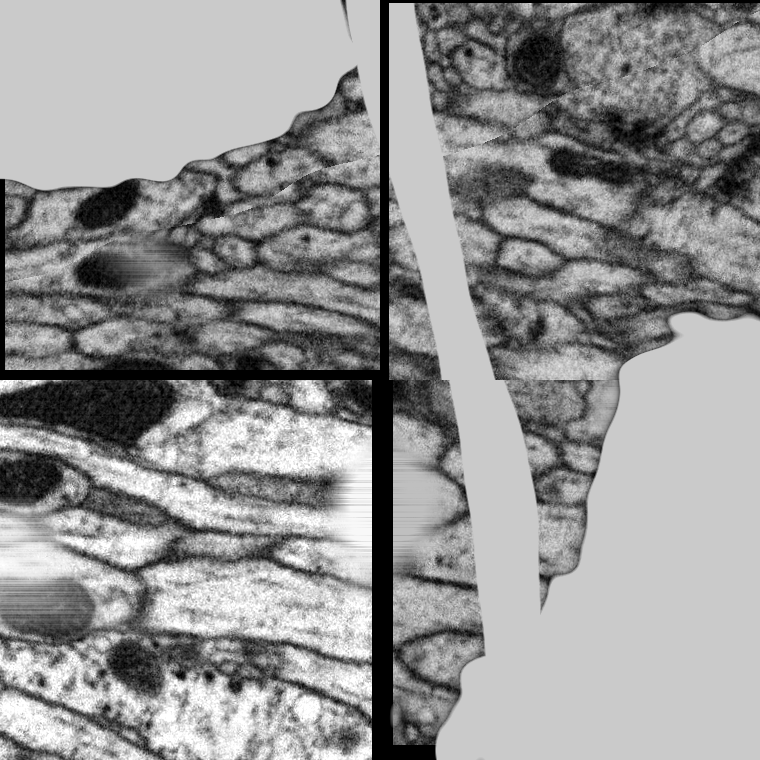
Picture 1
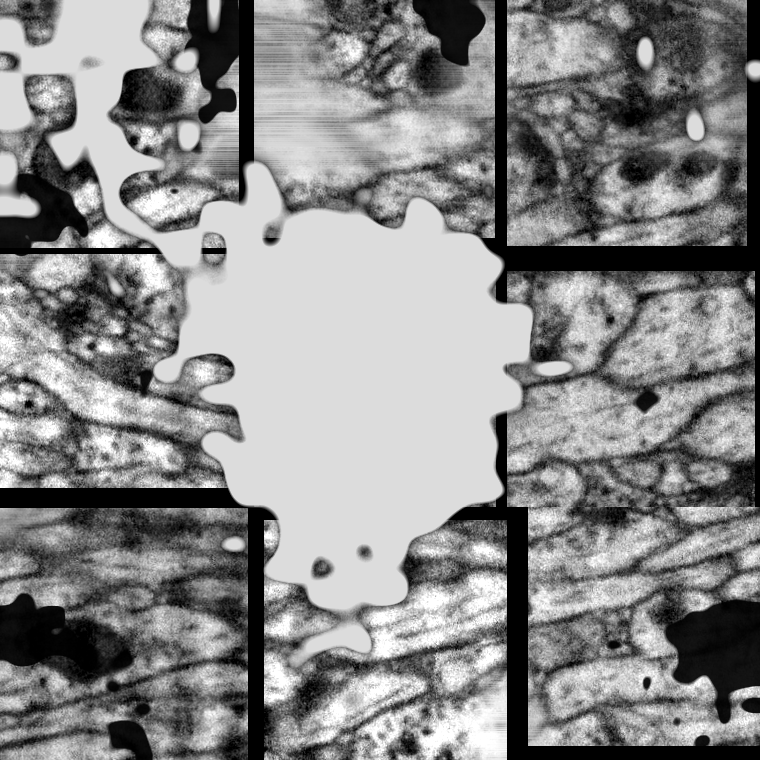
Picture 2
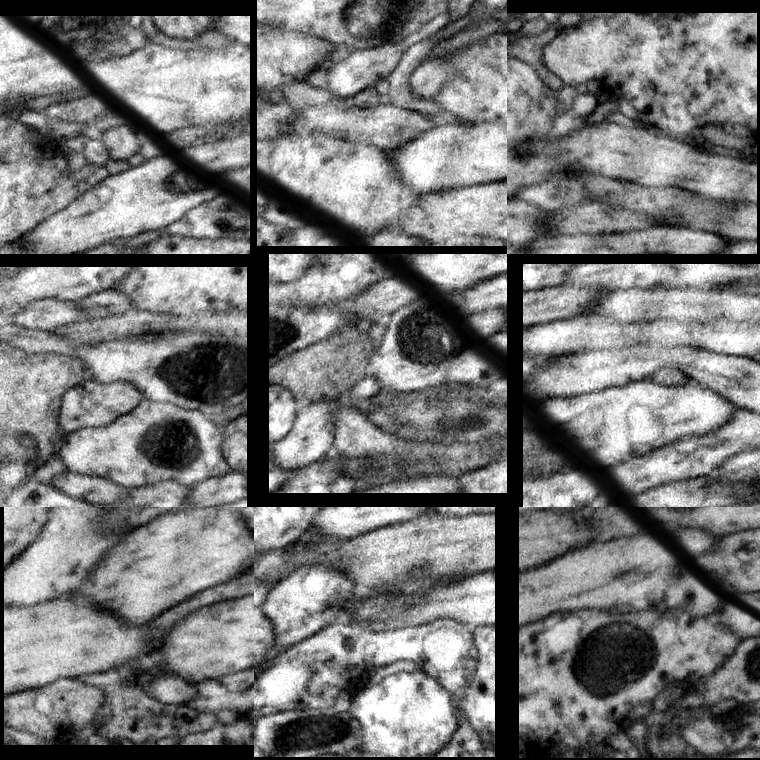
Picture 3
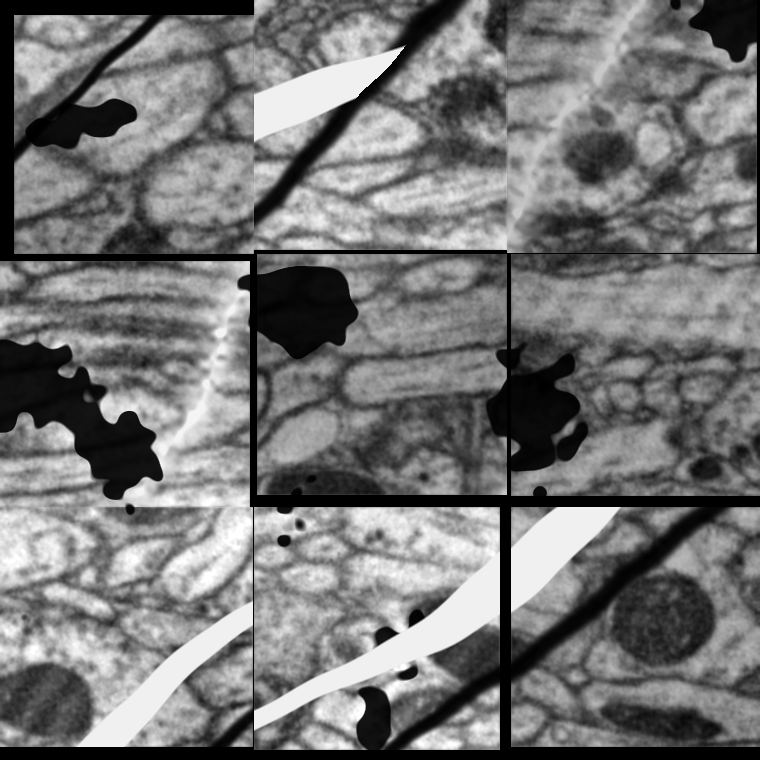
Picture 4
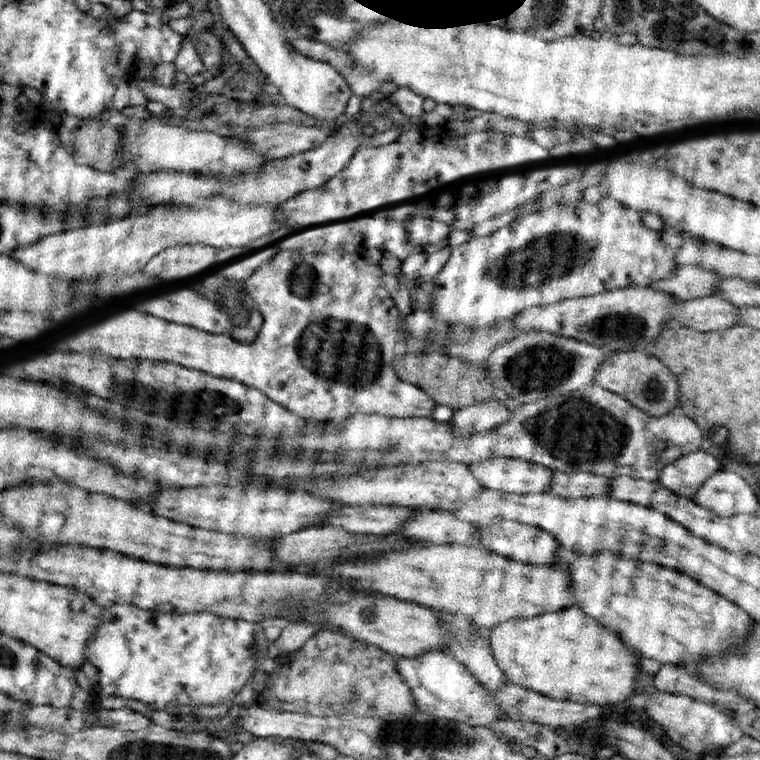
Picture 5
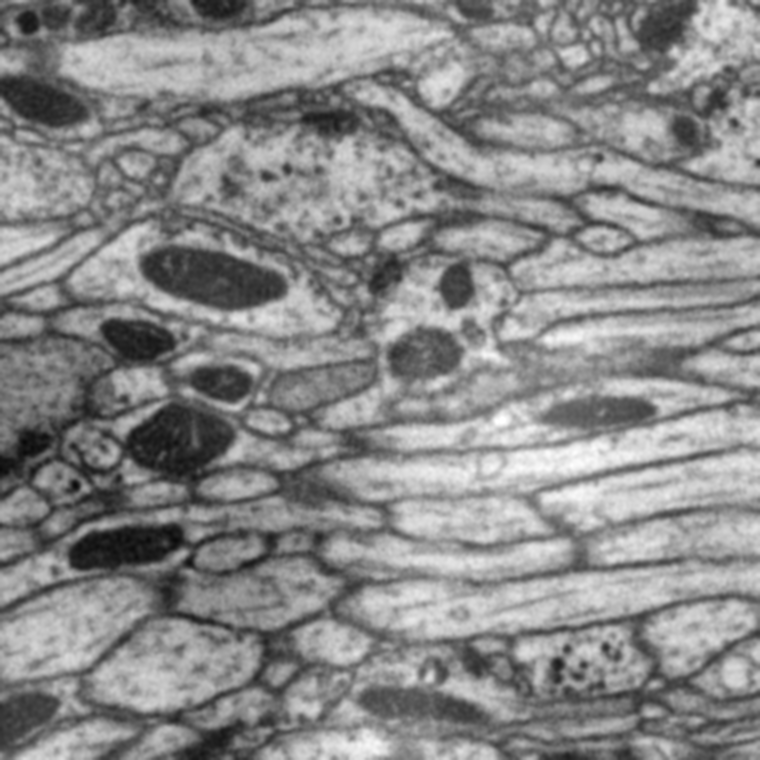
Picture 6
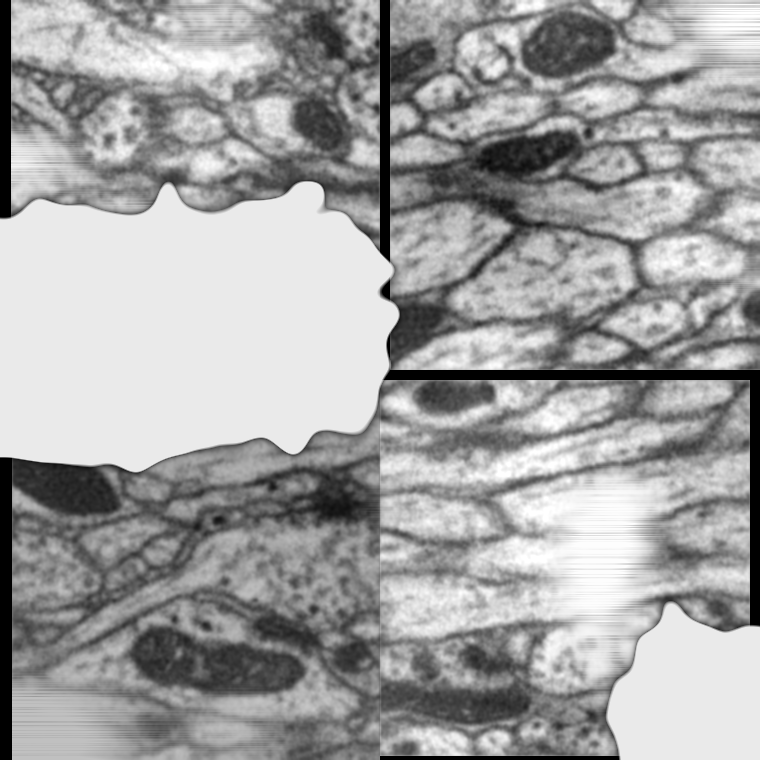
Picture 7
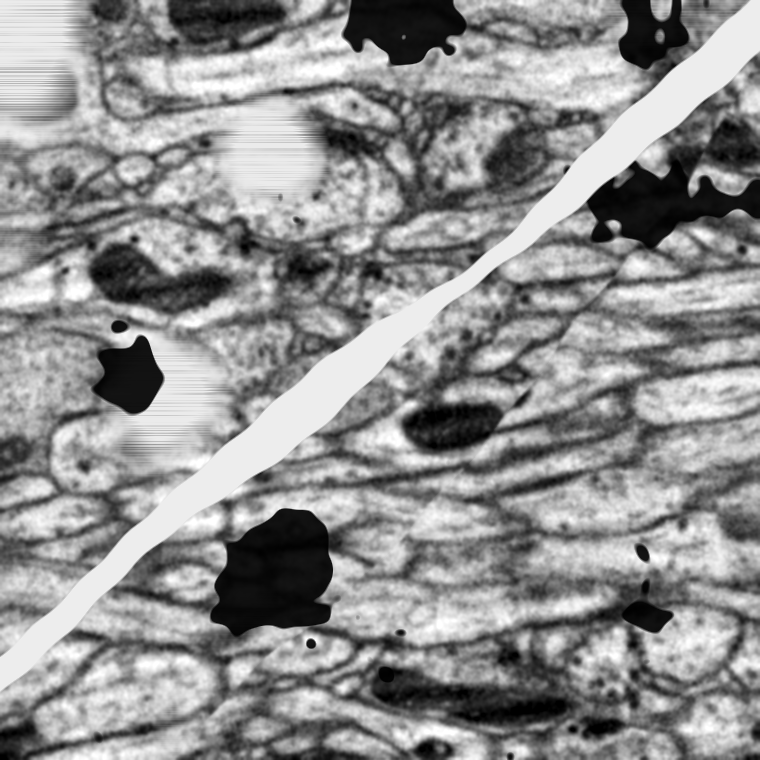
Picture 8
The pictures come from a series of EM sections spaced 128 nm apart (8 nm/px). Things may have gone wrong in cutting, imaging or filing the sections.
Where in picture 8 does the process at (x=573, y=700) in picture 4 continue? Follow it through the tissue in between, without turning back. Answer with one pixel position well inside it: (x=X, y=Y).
(x=221, y=421)

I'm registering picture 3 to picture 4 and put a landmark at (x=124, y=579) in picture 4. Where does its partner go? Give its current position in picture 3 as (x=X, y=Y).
(x=377, y=82)

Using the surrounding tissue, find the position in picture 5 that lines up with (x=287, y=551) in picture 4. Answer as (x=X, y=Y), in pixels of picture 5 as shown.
(x=710, y=287)

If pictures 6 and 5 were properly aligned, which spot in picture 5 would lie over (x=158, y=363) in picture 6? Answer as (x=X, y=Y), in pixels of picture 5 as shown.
(x=597, y=351)

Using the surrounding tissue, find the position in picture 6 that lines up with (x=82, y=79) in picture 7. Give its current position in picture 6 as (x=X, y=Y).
(x=452, y=89)

